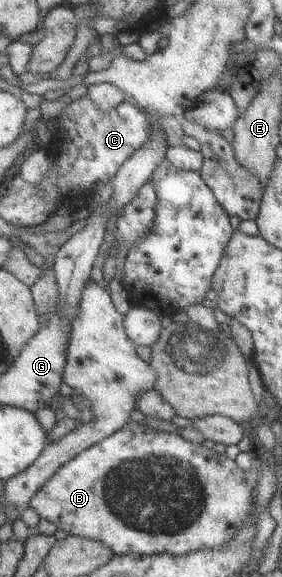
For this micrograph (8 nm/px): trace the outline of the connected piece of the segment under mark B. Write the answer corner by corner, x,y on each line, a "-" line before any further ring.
144,421
130,422
123,426
117,433
105,438
102,442
93,444
88,450
78,454
74,460
67,462
45,486
32,498
29,506
32,507
42,518
47,518
50,522
58,525
70,535
83,536
98,539
105,542
114,549
116,555
143,554
154,556
164,553
177,555
190,554
194,551
219,547
230,542
238,529
243,525
249,510
251,509
251,498
254,493
254,486
258,482
259,470
254,468
254,463
249,469
238,468
238,464
232,458
227,458
226,454
220,454
216,450
206,448
202,443
190,442
174,432
160,431
152,429

